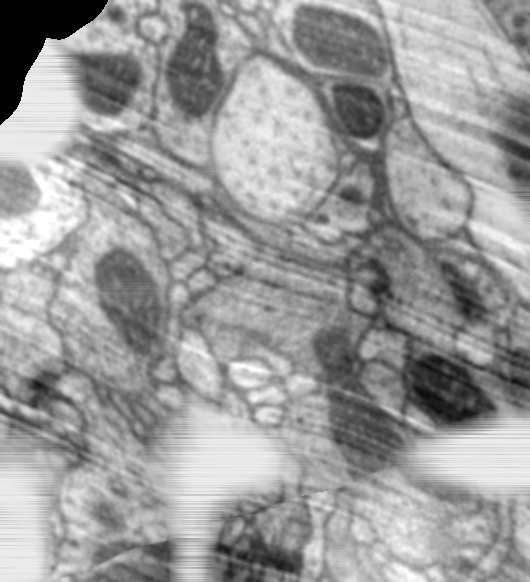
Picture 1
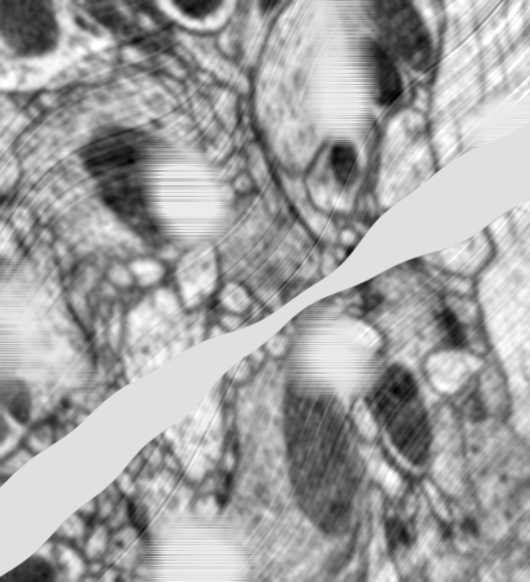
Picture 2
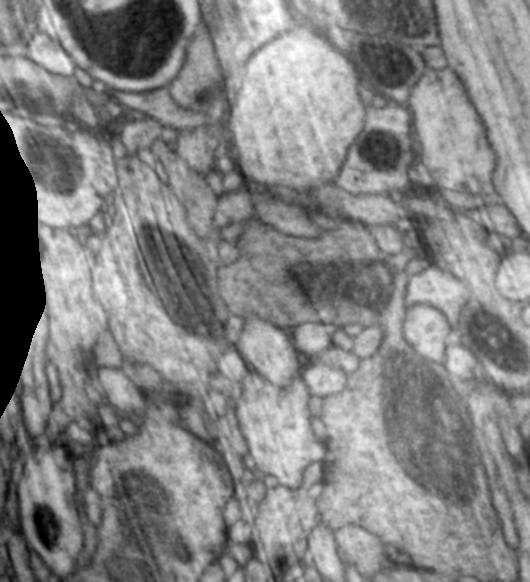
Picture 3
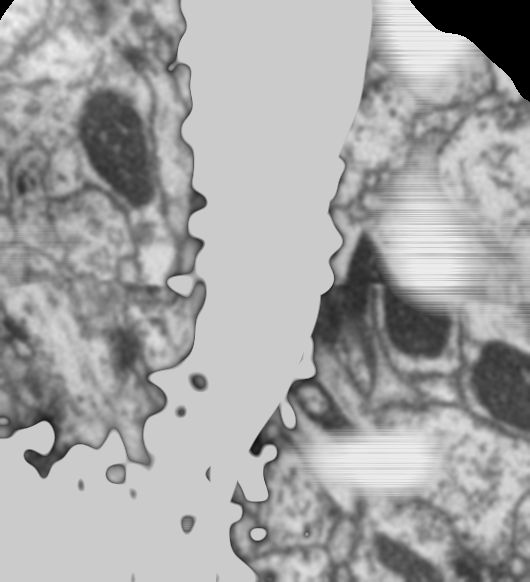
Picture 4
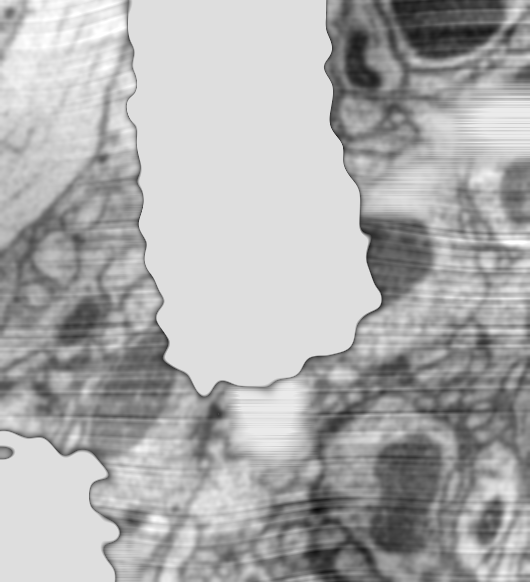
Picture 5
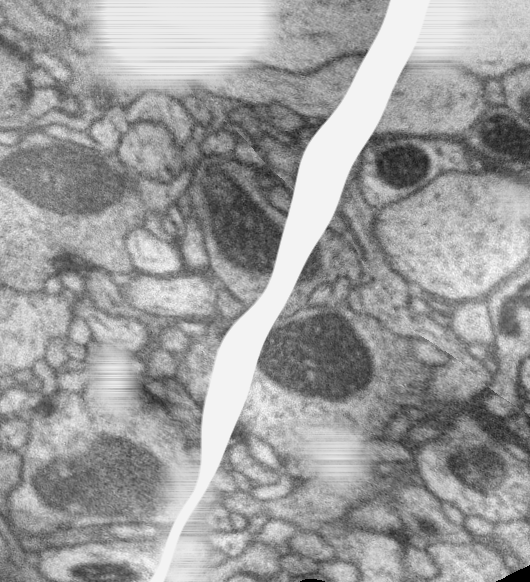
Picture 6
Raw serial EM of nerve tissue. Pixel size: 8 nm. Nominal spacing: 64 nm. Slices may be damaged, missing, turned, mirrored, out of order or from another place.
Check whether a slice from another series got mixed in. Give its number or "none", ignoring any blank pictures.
4

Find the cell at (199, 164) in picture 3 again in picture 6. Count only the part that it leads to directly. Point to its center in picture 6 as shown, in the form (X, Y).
(471, 321)

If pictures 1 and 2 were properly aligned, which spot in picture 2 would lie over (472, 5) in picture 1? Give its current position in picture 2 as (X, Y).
(528, 68)

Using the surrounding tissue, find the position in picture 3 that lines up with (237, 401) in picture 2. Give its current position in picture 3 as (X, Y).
(327, 407)

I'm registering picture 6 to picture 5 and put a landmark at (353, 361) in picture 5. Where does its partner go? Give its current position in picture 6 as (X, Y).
(190, 371)

